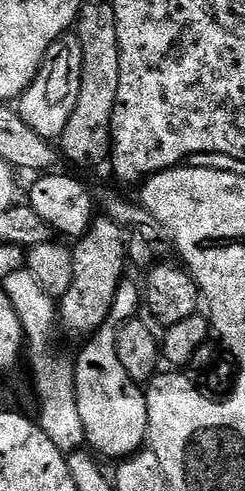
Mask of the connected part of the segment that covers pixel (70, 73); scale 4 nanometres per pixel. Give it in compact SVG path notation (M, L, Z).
M63 36L48 48L37 76L23 92L16 106L24 124L28 124L38 136L51 140L61 139L64 128L68 128L68 120L72 120L72 112L76 112L76 104L80 100L83 68L84 52L77 37Z

